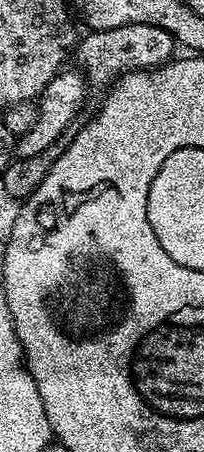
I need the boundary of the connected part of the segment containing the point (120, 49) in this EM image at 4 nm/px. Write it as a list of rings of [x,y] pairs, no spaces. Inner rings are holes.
[[[129,24],[103,32],[87,31],[76,45],[76,56],[78,52],[78,60],[83,64],[81,67],[89,87],[106,90],[115,83],[116,78],[121,78],[128,72],[140,72],[165,64],[175,55],[174,48],[176,49],[176,41],[164,30],[147,24]]]

